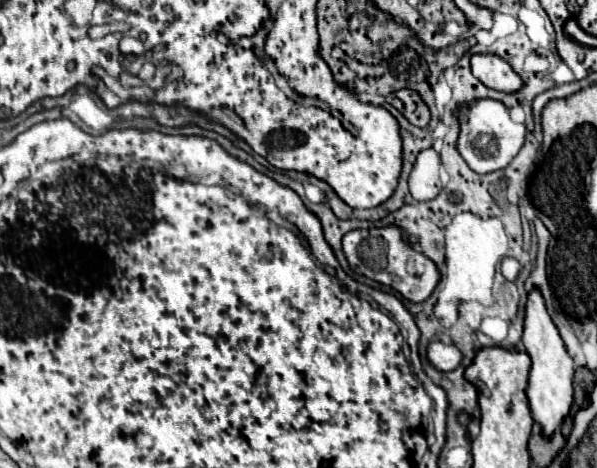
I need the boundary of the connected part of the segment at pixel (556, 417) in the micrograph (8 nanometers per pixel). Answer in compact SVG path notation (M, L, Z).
M533 287L529 291L527 303L525 303L525 325L523 325L523 345L525 351L531 357L531 371L529 371L529 407L533 411L535 421L541 425L545 435L551 435L555 429L561 427L563 419L569 413L569 407L573 403L573 373L575 365L571 355L565 349L565 343L559 335L557 325L547 313L545 299L539 291L539 287Z

